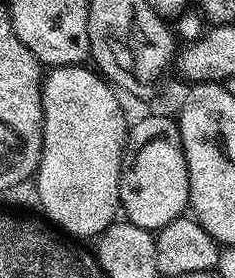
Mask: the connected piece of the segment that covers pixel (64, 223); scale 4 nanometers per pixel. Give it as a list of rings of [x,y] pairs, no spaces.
[[[85,64],[60,65],[51,68],[42,82],[44,127],[36,201],[38,197],[45,216],[74,239],[97,238],[119,216],[120,167],[128,136],[119,94],[105,77],[86,68]]]

